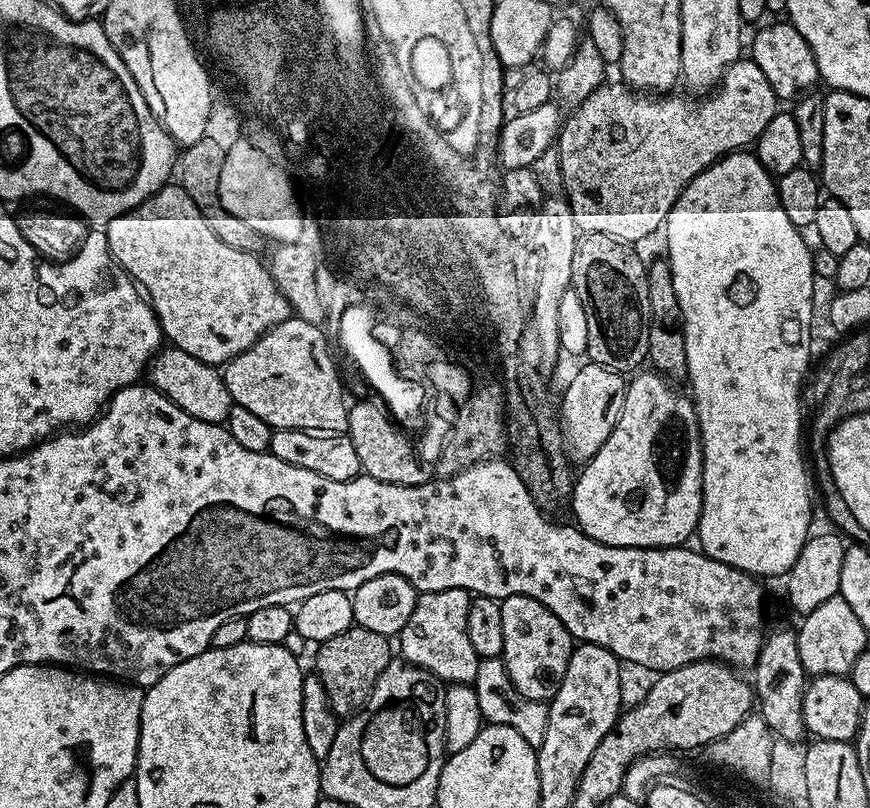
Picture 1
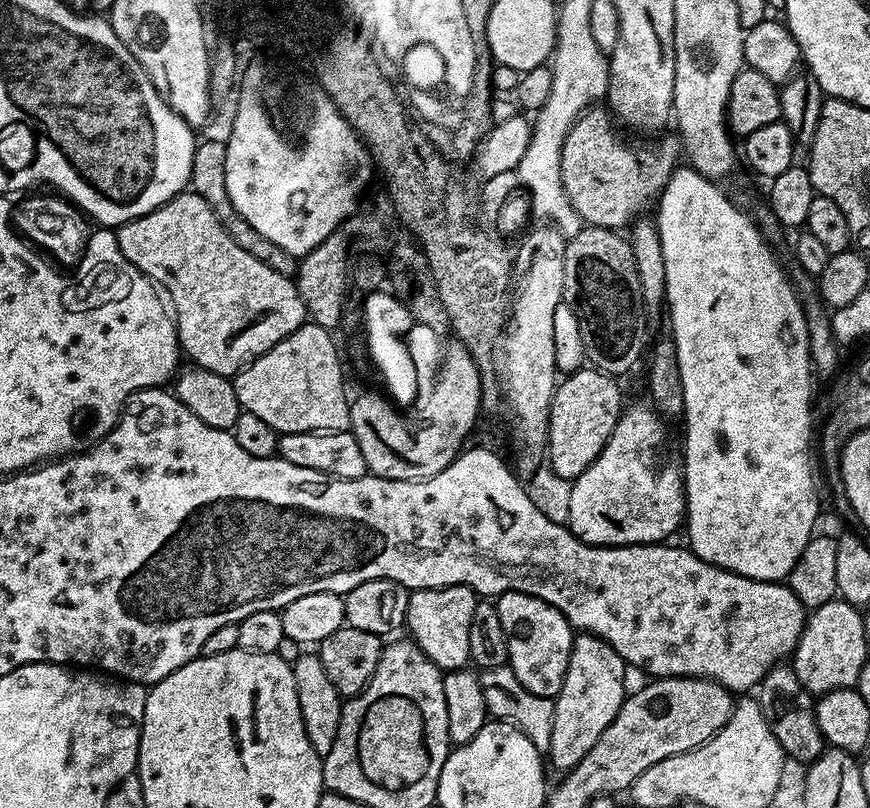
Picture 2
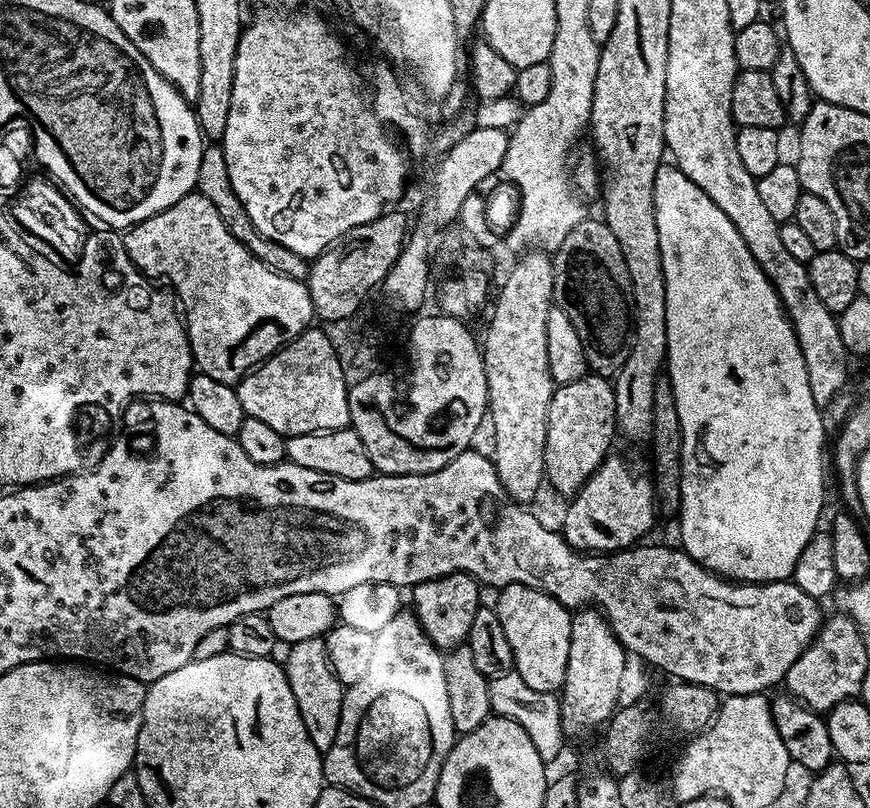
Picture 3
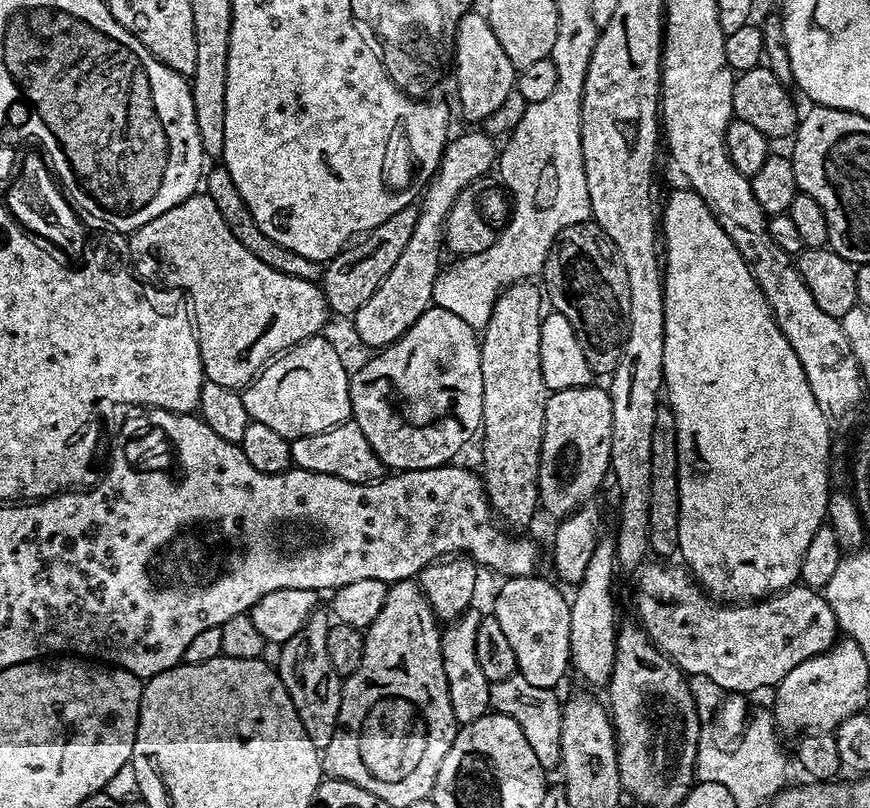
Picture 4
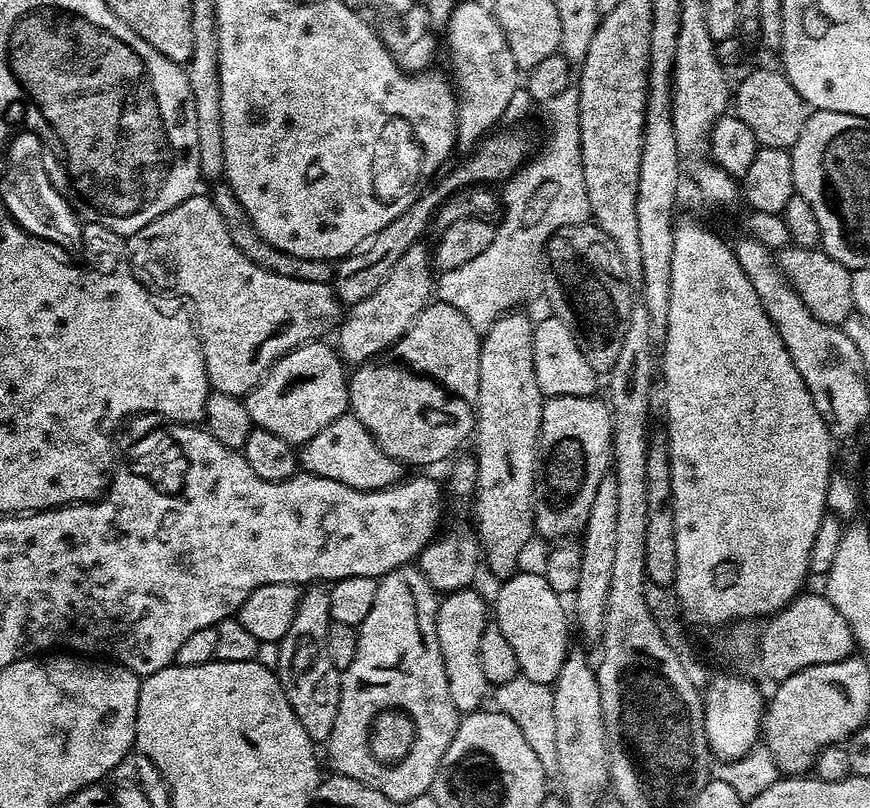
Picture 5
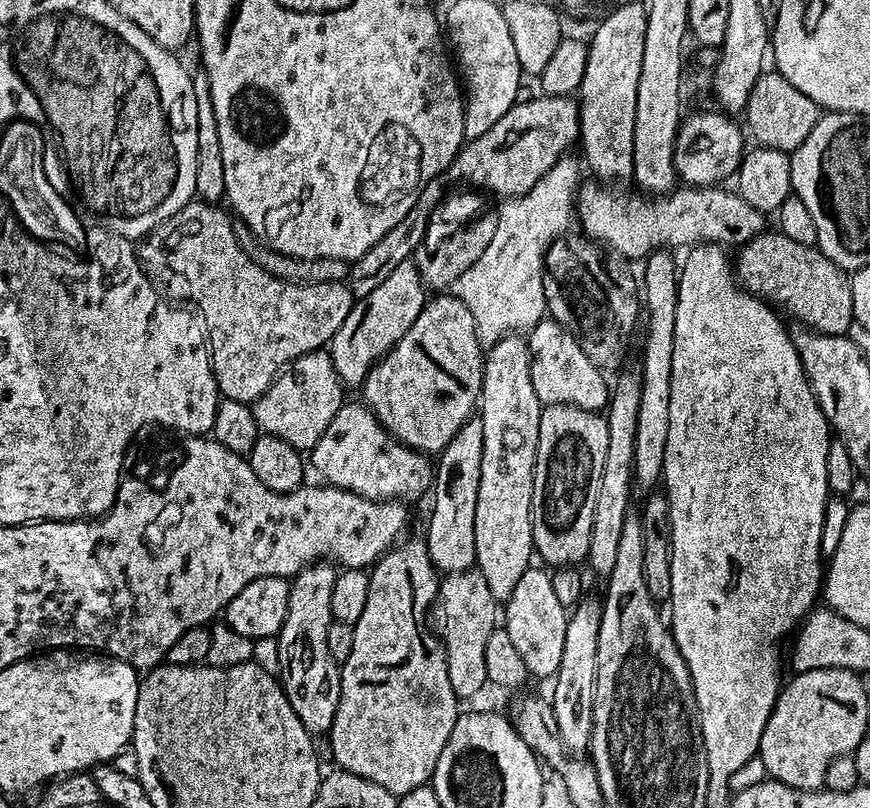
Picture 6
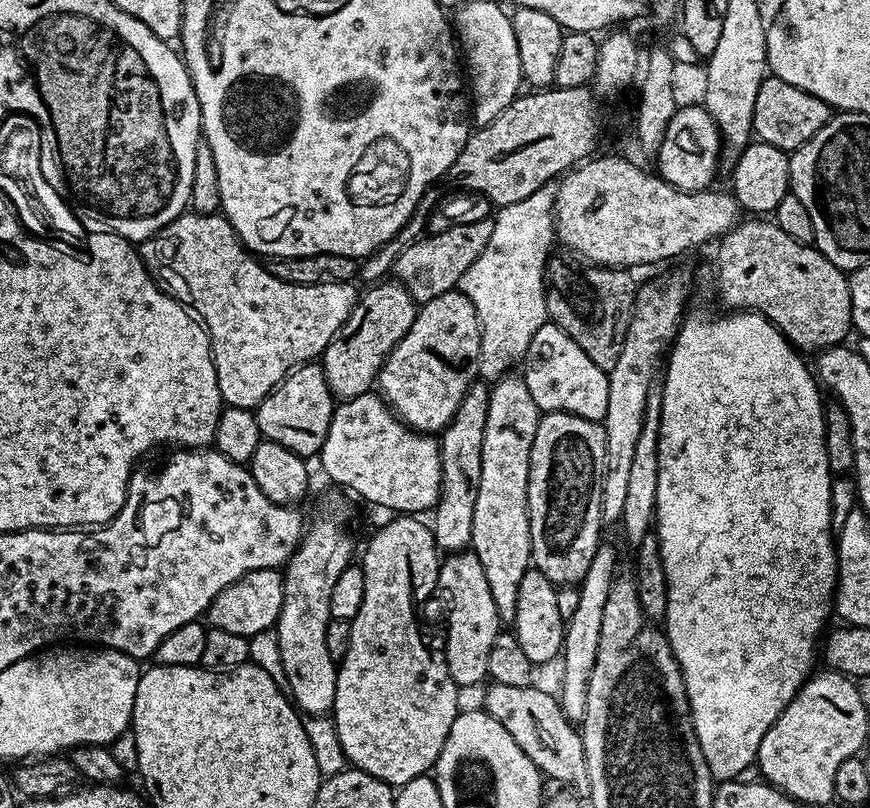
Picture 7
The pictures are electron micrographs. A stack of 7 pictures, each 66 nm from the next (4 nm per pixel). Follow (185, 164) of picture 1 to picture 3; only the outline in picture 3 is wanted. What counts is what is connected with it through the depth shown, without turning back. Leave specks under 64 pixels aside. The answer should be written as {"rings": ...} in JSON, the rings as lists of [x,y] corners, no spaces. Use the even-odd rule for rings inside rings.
{"rings":[[[205,147],[202,162],[198,162],[195,191],[210,198],[210,202],[214,202],[214,210],[218,210],[218,218],[226,222],[226,230],[230,230],[230,234],[234,234],[234,238],[238,238],[238,242],[242,242],[242,246],[246,246],[246,250],[250,250],[250,254],[258,258],[258,262],[262,262],[270,270],[286,278],[307,281],[309,261],[305,257],[294,254],[294,250],[286,250],[286,246],[266,238],[266,234],[262,234],[262,230],[258,230],[254,222],[250,222],[250,214],[246,214],[246,206],[242,206],[238,194],[234,194],[234,186],[230,186],[230,170],[226,170],[226,154],[223,147]]]}

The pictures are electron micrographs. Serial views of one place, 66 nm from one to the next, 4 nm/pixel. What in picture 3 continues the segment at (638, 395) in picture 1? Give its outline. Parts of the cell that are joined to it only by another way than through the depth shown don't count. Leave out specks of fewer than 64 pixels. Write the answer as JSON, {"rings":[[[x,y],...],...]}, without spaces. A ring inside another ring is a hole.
{"rings":[[[612,454],[602,461],[599,470],[571,497],[565,510],[562,535],[564,541],[578,552],[611,554],[643,541],[643,536],[655,526],[656,516],[658,501],[653,481],[631,472],[626,461]]]}

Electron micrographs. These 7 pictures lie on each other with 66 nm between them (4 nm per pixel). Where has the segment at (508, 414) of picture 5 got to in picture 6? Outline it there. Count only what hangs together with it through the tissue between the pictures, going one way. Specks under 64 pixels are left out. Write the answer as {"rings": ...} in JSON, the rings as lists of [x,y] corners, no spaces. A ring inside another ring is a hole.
{"rings":[[[520,334],[503,336],[484,356],[484,381],[478,401],[478,419],[482,422],[482,482],[478,482],[478,510],[474,510],[474,550],[475,567],[482,578],[486,578],[486,586],[490,586],[490,594],[494,594],[497,602],[507,602],[510,594],[514,594],[514,586],[518,586],[522,574],[526,574],[534,560],[532,483],[542,405],[538,394],[534,394],[531,365],[527,339]]]}

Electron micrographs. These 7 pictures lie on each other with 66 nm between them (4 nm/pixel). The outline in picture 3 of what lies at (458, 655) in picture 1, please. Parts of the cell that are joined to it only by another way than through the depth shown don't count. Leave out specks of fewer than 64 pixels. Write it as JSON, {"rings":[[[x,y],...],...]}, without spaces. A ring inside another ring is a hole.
{"rings":[[[455,572],[449,576],[439,576],[437,580],[411,585],[413,604],[411,607],[434,647],[451,650],[461,647],[467,641],[470,626],[474,623],[474,614],[482,606],[480,591],[482,591],[480,581],[465,572]]]}

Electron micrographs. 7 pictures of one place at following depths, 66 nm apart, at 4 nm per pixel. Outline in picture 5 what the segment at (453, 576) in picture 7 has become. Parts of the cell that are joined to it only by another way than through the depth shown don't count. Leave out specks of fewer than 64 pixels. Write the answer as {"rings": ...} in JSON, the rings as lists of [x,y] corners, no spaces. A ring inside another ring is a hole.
{"rings":[[[475,587],[463,588],[457,592],[449,592],[439,601],[436,609],[436,633],[442,650],[442,662],[446,666],[446,682],[450,686],[450,702],[454,702],[457,713],[475,712],[481,707],[484,695],[489,695],[490,686],[486,682],[486,674],[482,674],[482,662],[478,658],[478,642],[482,638],[482,630],[490,623],[490,604],[476,593]]]}

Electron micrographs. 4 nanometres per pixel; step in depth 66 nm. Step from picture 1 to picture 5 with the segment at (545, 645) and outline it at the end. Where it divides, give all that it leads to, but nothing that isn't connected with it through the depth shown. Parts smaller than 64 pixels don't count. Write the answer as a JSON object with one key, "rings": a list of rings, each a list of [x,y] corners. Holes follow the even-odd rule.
{"rings":[[[517,571],[507,577],[504,584],[496,592],[496,604],[494,600],[494,622],[502,630],[504,637],[510,641],[510,647],[518,657],[520,675],[525,676],[532,682],[538,682],[549,686],[555,685],[558,674],[562,670],[562,662],[568,656],[568,624],[570,628],[570,616],[564,613],[564,604],[561,593],[552,589],[550,582],[539,571]]]}

